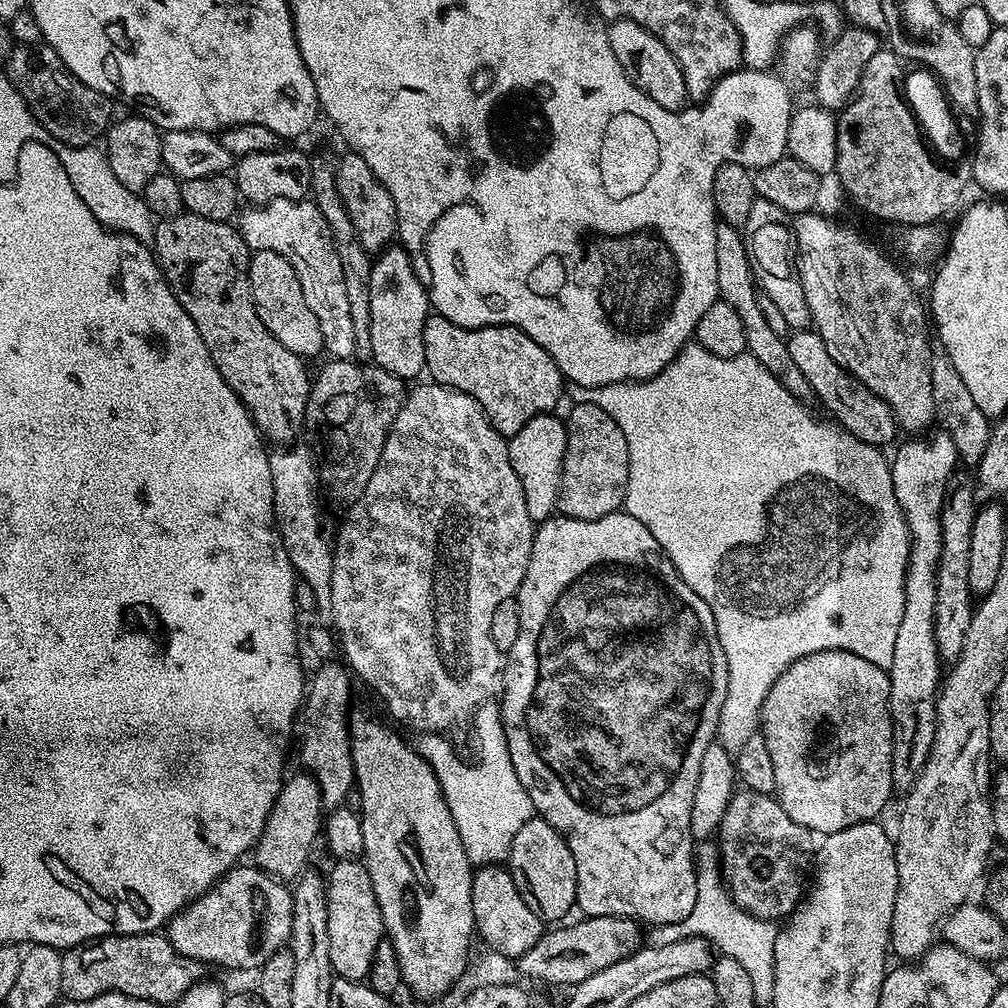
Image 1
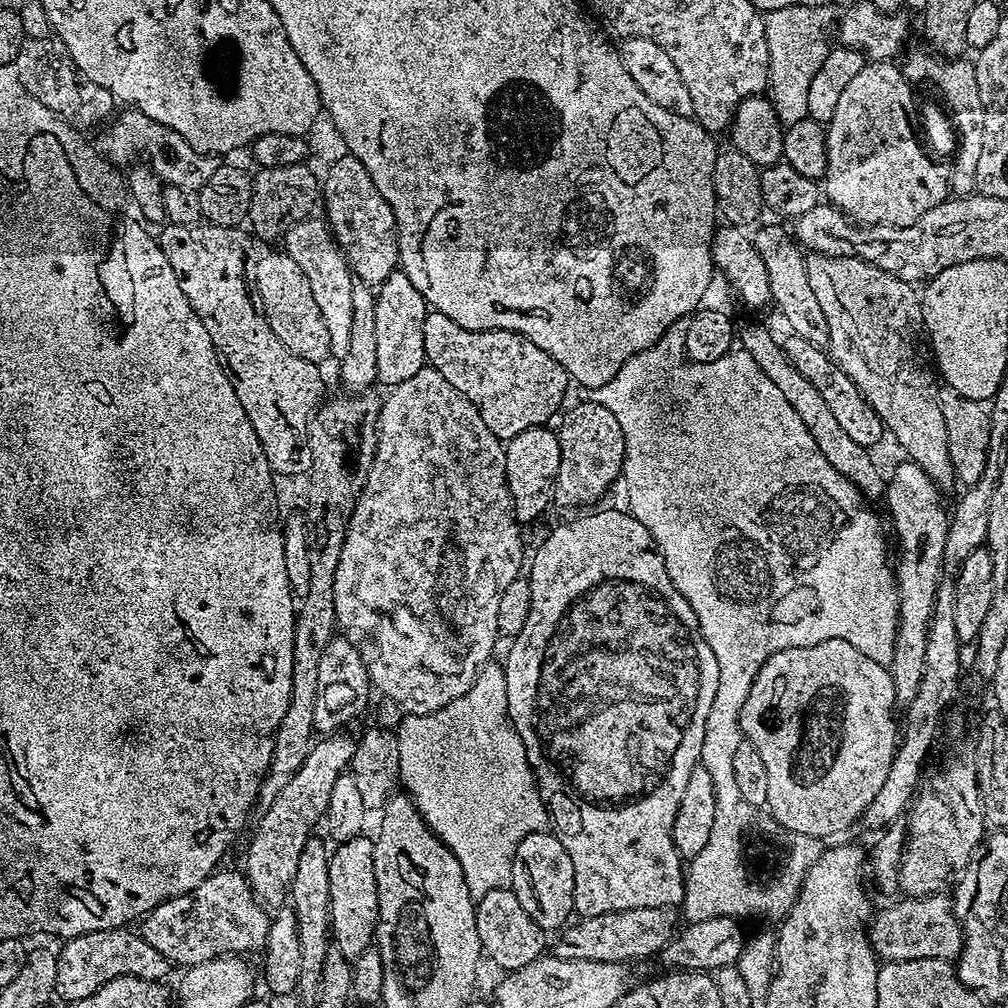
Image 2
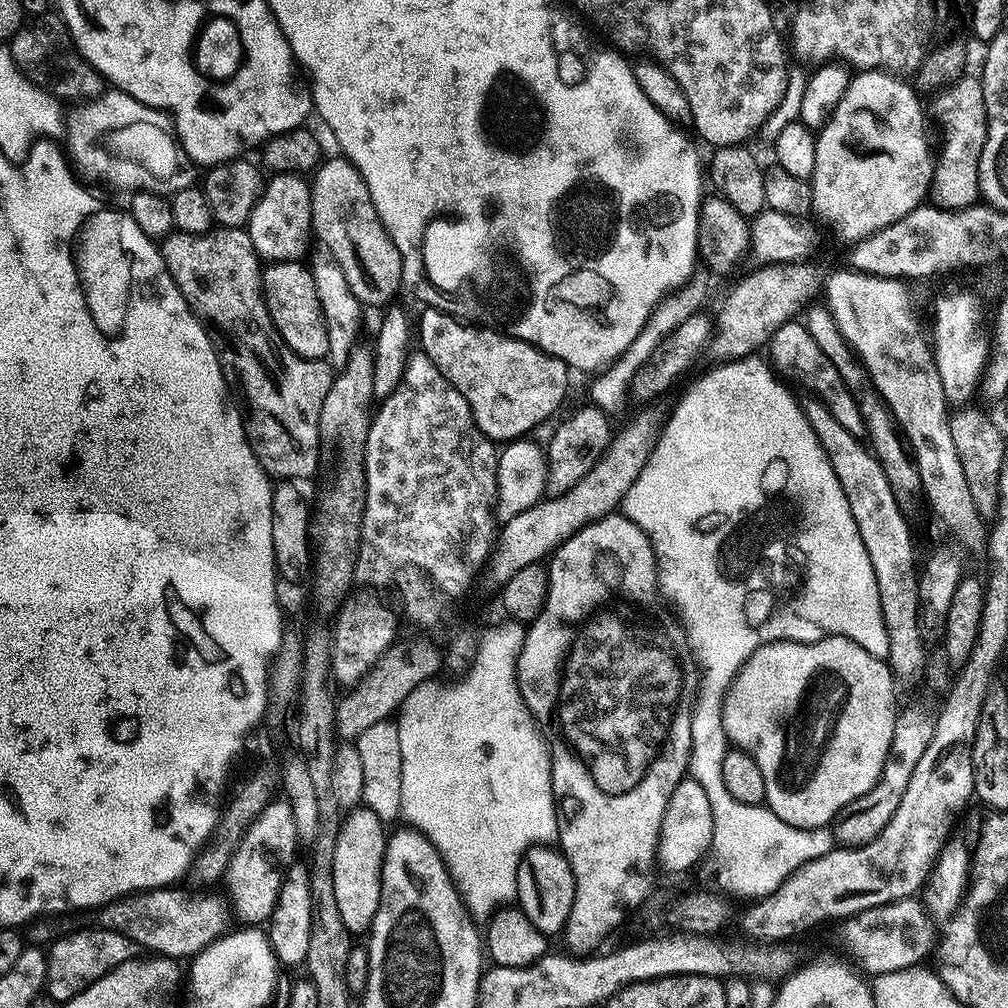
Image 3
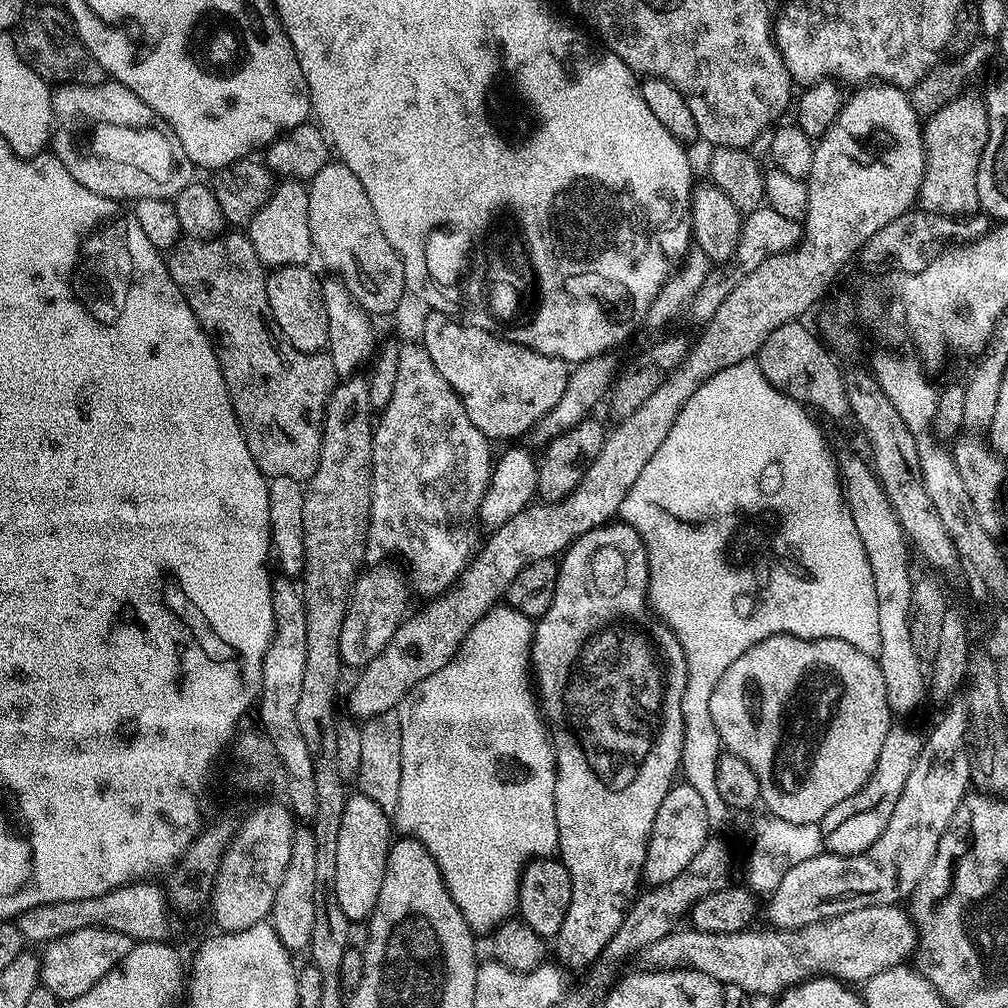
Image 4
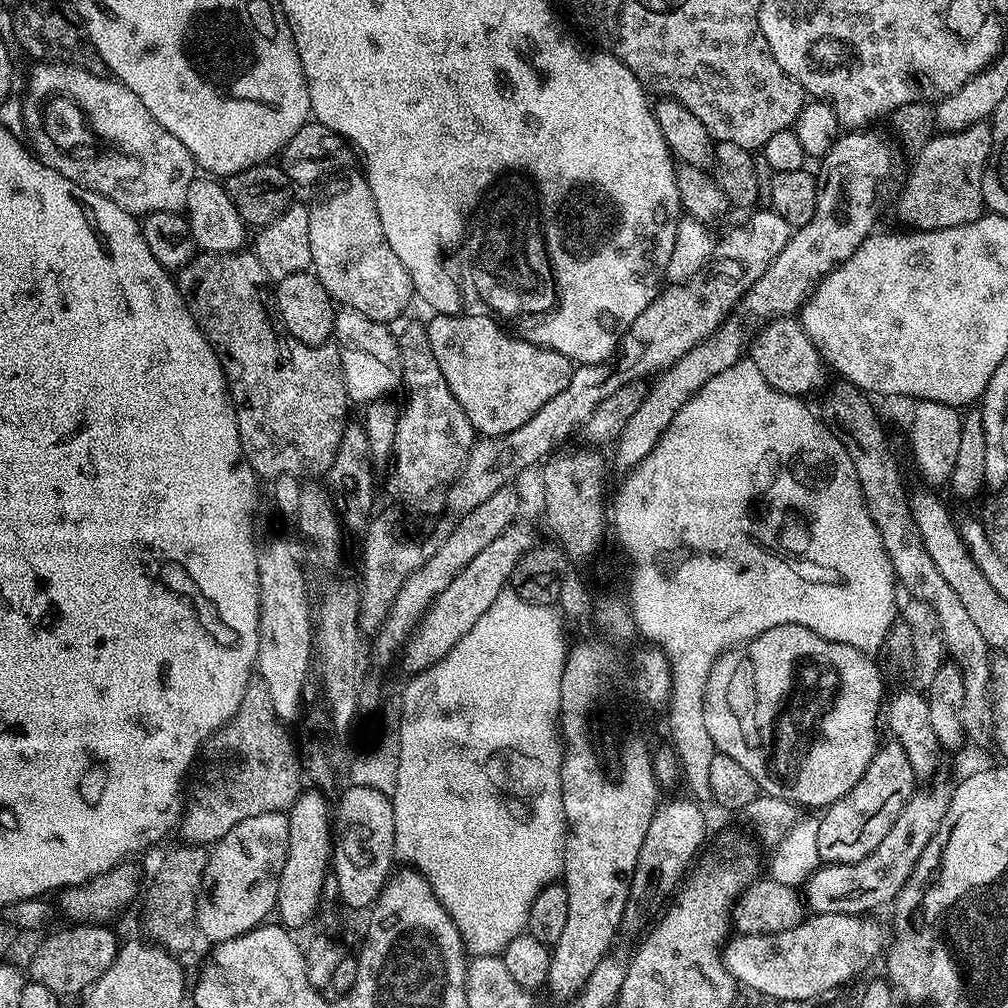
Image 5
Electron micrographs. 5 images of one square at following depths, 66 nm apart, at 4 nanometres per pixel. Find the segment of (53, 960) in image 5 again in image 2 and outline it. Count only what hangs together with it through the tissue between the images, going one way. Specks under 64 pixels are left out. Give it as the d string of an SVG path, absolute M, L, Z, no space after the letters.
M128 926L87 932L81 936L65 939L61 944L64 945L58 948L56 952L58 978L56 979L55 995L57 997L61 996L64 1002L88 998L95 991L98 991L102 985L122 975L134 975L142 979L163 981L168 968L170 969L170 961L160 954L158 950L154 950L154 946L150 946L150 942L146 942L146 938L142 938L139 931Z

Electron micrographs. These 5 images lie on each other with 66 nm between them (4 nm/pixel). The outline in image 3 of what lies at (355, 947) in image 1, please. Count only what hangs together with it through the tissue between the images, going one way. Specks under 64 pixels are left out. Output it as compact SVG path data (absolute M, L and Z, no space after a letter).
M365 806L354 808L344 819L341 819L338 838L334 846L334 898L338 901L338 914L346 924L346 930L351 934L367 933L374 922L374 914L378 914L380 895L382 894L382 862L384 861L384 846L386 843L385 821L378 814L372 813Z

